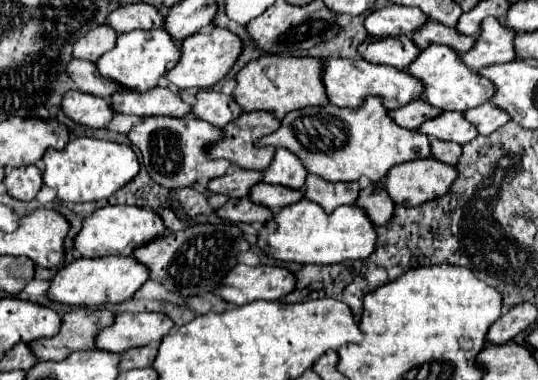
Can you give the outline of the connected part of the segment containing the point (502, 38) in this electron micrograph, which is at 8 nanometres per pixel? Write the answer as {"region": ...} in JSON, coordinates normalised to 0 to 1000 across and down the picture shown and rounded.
{"region":[[[907,45],[896,61],[896,87],[885,108],[885,118],[859,145],[859,161],[877,182],[900,182],[907,171],[929,171],[948,166],[959,155],[959,134],[952,129],[952,108],[959,103],[963,82],[952,82],[937,71],[926,50]]]}

